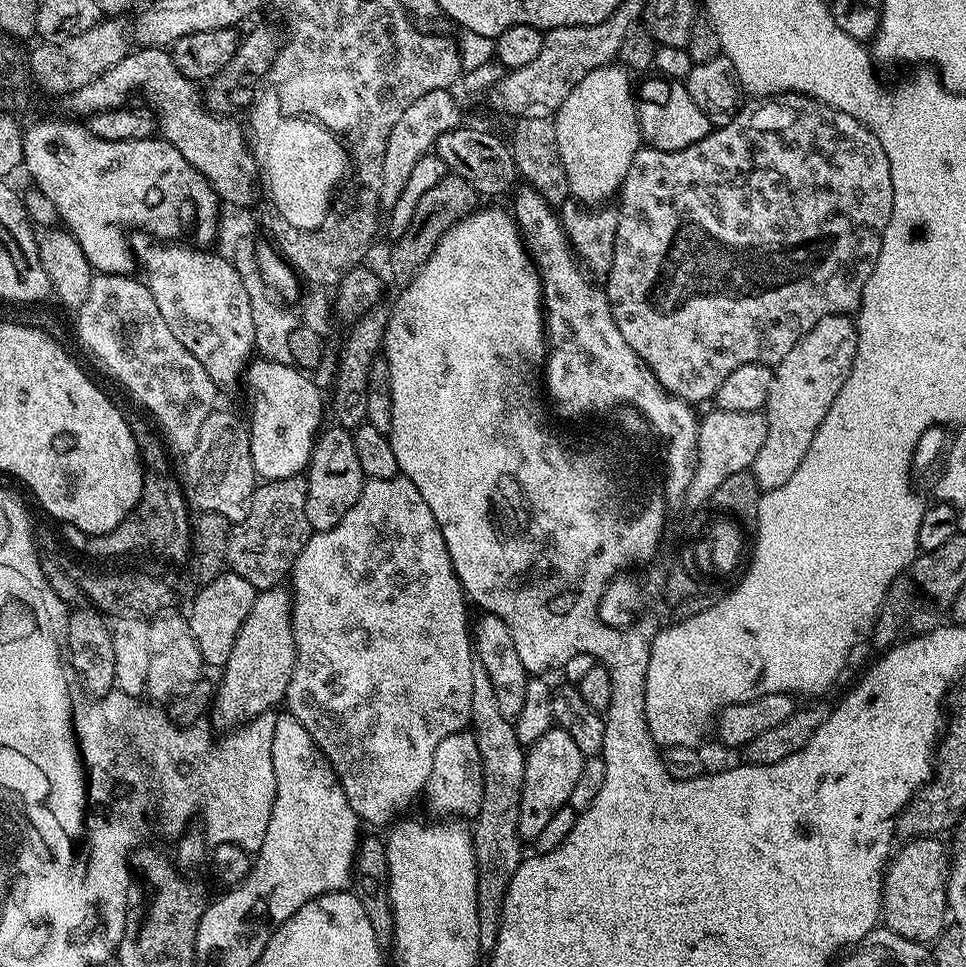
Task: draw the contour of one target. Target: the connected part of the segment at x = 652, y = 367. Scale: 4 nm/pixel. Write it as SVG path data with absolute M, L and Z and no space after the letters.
M799 94L789 104L772 98L760 102L757 108L741 110L727 122L713 127L706 138L677 152L667 152L642 146L626 170L626 178L618 193L618 232L614 238L614 262L606 277L608 305L614 322L626 338L630 350L646 365L656 381L671 396L693 406L703 400L711 401L718 386L738 366L767 364L775 366L790 354L790 346L802 339L822 318L855 313L860 306L860 295L878 262L882 238L894 210L894 186L890 182L890 162L882 142L850 114L842 114L829 104L822 104Z

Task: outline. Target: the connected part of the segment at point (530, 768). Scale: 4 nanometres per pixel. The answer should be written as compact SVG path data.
M554 726L538 742L527 745L524 757L524 781L522 782L522 806L518 806L518 834L521 841L533 842L549 824L558 809L568 804L568 799L577 785L578 776L586 754L578 750L572 733Z

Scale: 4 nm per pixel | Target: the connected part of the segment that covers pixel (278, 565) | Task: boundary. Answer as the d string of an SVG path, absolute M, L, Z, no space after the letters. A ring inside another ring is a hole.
M304 478L269 480L266 486L258 486L254 490L246 518L242 518L242 522L232 524L227 567L242 578L246 578L246 582L250 582L250 586L254 586L258 590L275 588L283 581L280 580L283 576L285 579L291 573L298 554L302 554L302 546L306 546L308 537L313 533L310 522L306 518L307 489L308 482Z

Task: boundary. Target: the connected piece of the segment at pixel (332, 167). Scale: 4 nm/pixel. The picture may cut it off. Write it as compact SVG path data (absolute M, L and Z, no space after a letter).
M283 117L280 119L281 121L278 124L274 124L271 127L271 130L264 138L264 160L262 156L262 168L266 177L266 186L270 188L270 194L272 196L272 200L274 202L274 210L275 213L282 218L286 219L286 222L290 227L294 227L301 231L311 231L317 230L320 227L323 227L327 220L329 219L330 213L330 198L332 196L332 192L334 187L337 186L338 182L343 178L345 172L347 174L349 166L350 166L350 158L345 150L345 147L341 144L341 141L337 138L337 135L326 128L321 127L319 123L314 120L309 120L307 117Z

